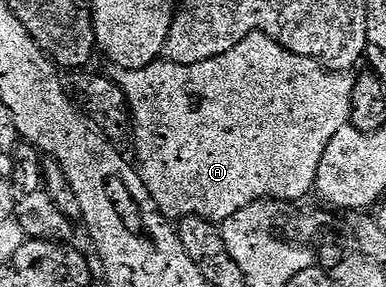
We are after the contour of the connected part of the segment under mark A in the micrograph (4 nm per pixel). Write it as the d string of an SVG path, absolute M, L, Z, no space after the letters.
M263 32L248 34L239 44L235 44L232 50L216 58L208 58L204 62L195 64L155 62L143 68L122 70L117 74L119 76L116 76L116 83L126 101L132 128L134 124L134 136L138 139L138 152L142 155L142 168L140 167L142 184L153 200L154 207L167 218L195 216L221 222L236 214L236 210L255 204L257 200L283 202L282 200L304 199L306 195L311 195L314 173L318 171L322 151L328 146L332 134L336 134L336 130L347 127L350 119L350 94L353 86L351 77L346 72L328 72L316 61L284 50L284 46L280 46Z

